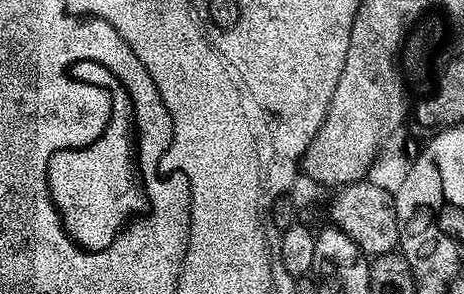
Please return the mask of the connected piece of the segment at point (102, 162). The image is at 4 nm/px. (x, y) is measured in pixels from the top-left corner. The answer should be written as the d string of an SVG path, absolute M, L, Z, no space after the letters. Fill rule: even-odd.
M108 129L101 137L93 137L93 142L85 147L67 147L49 157L47 184L55 206L53 213L59 214L57 221L63 222L67 236L82 250L100 251L113 245L128 220L148 210L149 191L148 188L147 191L143 188L143 183L139 180L135 151L137 152L137 139L134 134L114 135L114 130Z

